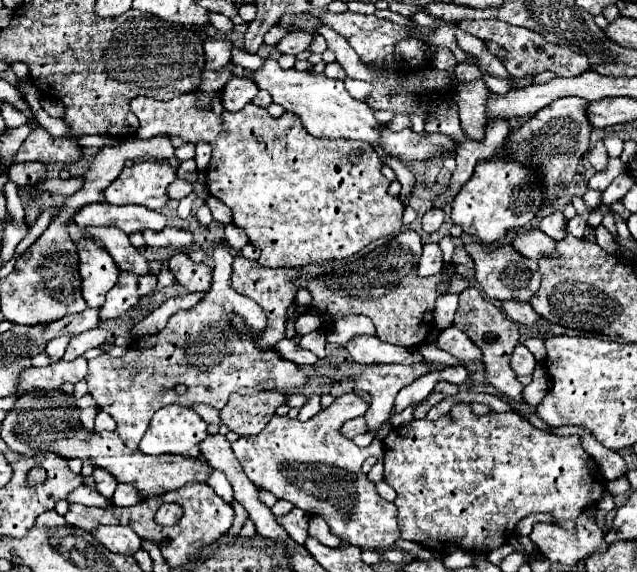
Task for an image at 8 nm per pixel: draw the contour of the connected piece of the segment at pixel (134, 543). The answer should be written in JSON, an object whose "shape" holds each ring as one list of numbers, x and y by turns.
{"shape":[[99,526,91,534,115,554,133,556,141,548,141,538,129,526]]}

